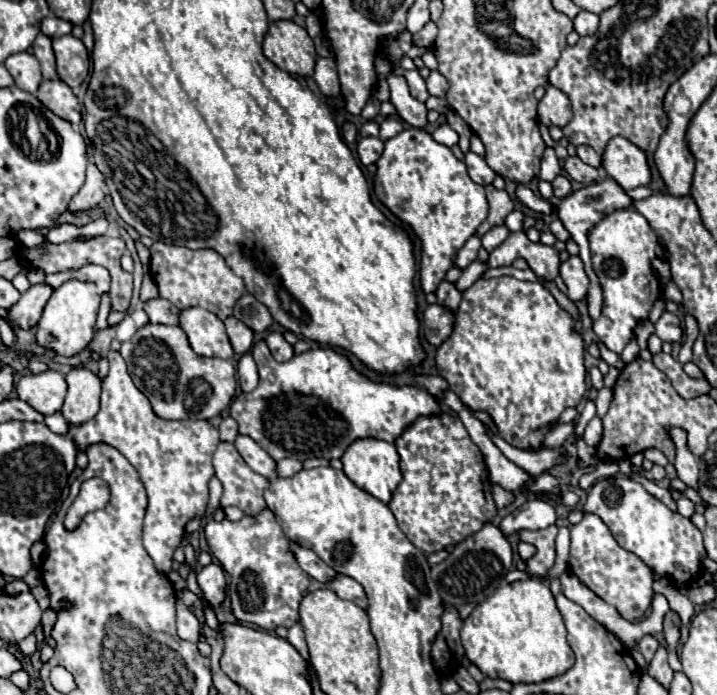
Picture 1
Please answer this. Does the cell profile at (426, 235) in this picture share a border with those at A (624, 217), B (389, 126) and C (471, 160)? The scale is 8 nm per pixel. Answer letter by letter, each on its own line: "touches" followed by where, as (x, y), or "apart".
A: apart
B: touches (395, 135)
C: touches (470, 177)

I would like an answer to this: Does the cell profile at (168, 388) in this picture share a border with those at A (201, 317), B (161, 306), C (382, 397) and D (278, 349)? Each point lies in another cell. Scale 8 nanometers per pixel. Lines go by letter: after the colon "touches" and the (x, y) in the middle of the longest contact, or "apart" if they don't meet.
A: touches (198, 353)
B: touches (163, 323)
C: touches (233, 398)
D: apart

